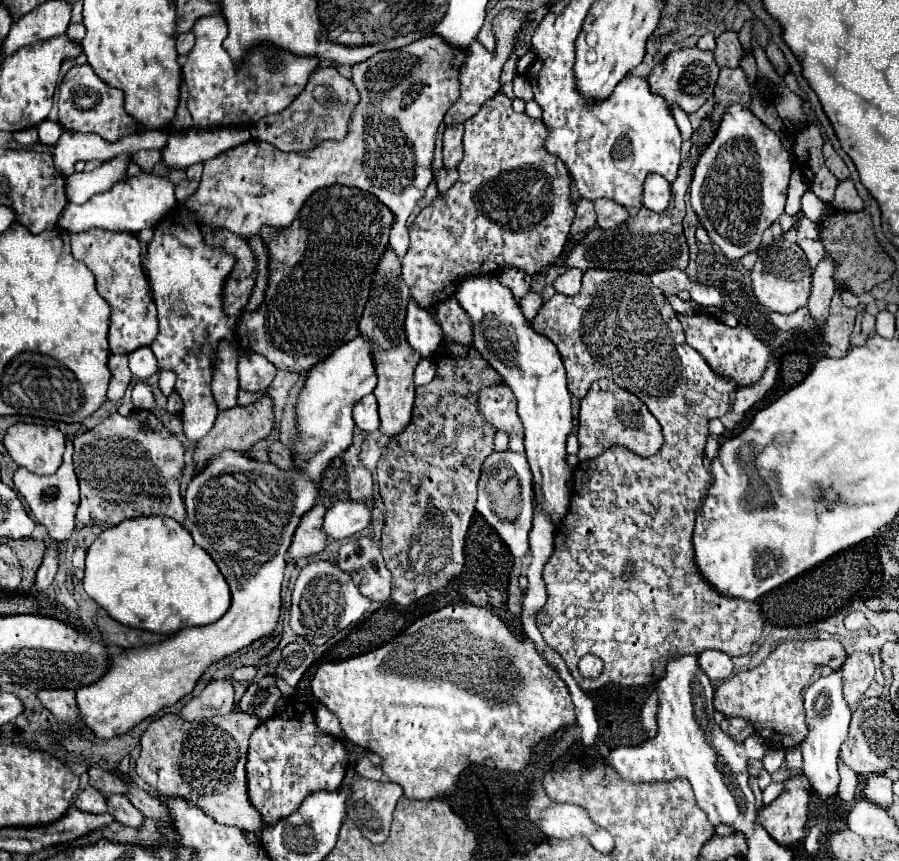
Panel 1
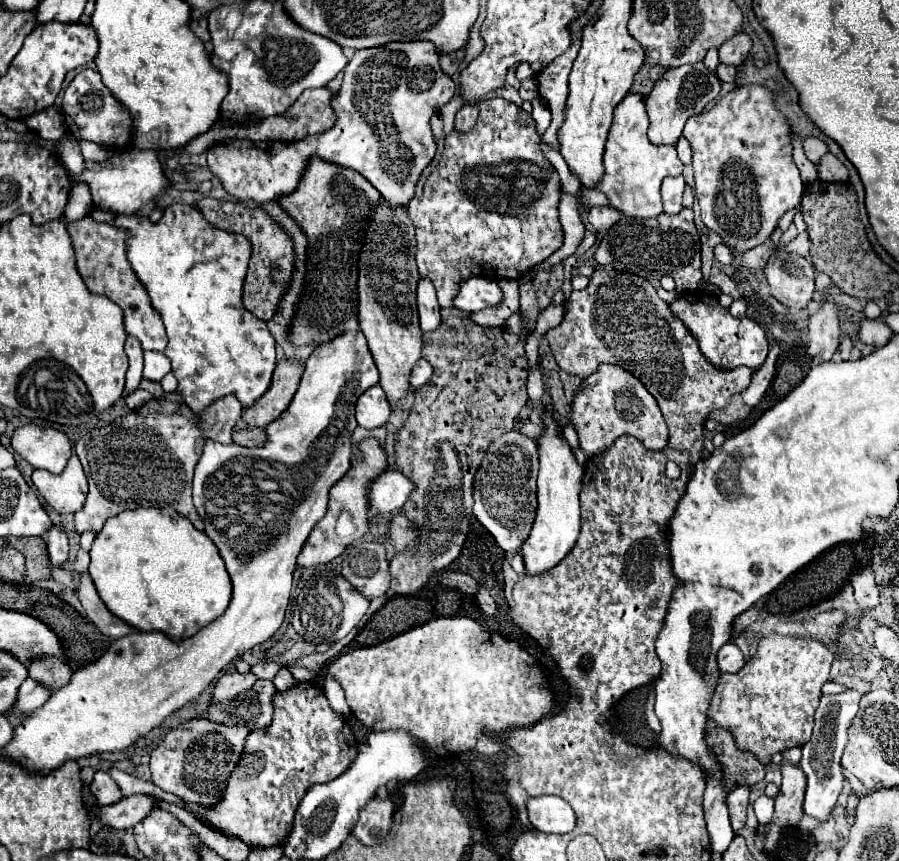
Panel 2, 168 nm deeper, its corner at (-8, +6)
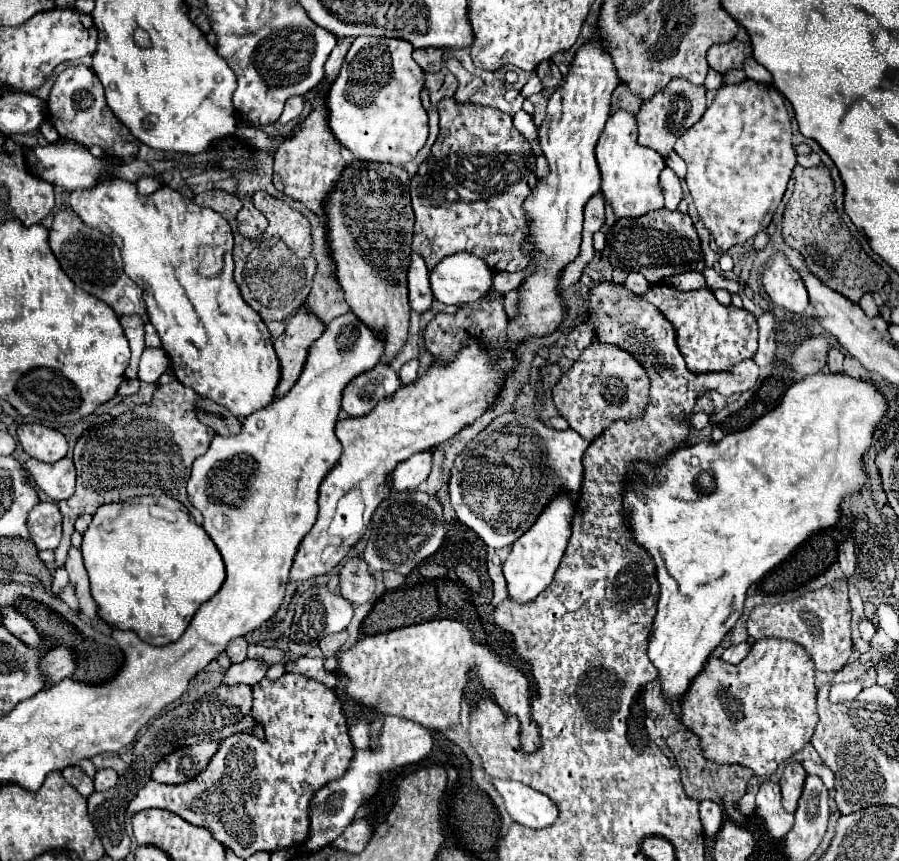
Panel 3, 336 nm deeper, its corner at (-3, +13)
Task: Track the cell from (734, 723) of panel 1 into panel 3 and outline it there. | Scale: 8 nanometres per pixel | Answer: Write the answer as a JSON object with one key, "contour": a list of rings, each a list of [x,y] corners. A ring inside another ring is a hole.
{"contour":[[[685,730],[685,734],[671,734],[667,744],[673,750],[675,760],[679,762],[681,780],[683,780],[683,786],[687,790],[687,796],[691,796],[699,802],[701,800],[713,800],[721,808],[731,808],[735,802],[741,800],[741,796],[745,794],[745,788],[747,788],[747,782],[753,776],[751,770],[747,770],[741,764],[717,764],[717,762],[707,760],[703,750],[701,750],[699,736],[691,730]]]}

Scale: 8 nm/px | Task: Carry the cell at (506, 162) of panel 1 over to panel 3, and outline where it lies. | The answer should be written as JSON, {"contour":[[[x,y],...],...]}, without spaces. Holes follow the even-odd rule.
{"contour":[[[443,98],[439,102],[439,136],[437,136],[433,148],[431,148],[429,158],[419,166],[419,172],[411,180],[411,206],[413,206],[413,212],[415,212],[413,252],[417,252],[425,260],[429,270],[433,270],[445,256],[455,254],[459,250],[479,256],[493,272],[517,272],[517,270],[523,270],[529,264],[529,254],[523,252],[523,246],[525,246],[527,236],[529,236],[527,234],[529,232],[529,220],[527,220],[527,214],[523,210],[523,202],[535,190],[535,184],[537,184],[537,174],[535,174],[535,154],[533,154],[533,148],[525,140],[525,136],[517,132],[517,128],[513,126],[513,118],[509,114],[505,114],[505,112],[501,112],[497,108],[491,108],[491,106],[481,106],[481,104],[473,104],[473,102],[457,104],[453,98]]]}

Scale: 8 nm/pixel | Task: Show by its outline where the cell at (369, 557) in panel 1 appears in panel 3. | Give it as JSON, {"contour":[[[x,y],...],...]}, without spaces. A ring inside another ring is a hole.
{"contour":[[[361,556],[349,558],[339,572],[341,594],[353,604],[365,604],[375,592],[375,576],[369,572],[367,562]]]}

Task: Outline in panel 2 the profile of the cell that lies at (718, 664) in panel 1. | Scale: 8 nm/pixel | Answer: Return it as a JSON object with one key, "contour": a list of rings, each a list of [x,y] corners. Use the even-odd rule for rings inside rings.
{"contour":[[[726,643],[718,653],[718,667],[722,673],[736,673],[744,667],[744,655],[734,643]]]}

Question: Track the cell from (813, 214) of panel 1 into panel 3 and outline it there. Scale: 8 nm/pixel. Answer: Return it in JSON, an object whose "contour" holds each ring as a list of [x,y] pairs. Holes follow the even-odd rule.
{"contour":[[[743,80],[741,84],[735,86],[721,86],[717,90],[713,104],[705,110],[705,114],[677,140],[675,152],[689,166],[685,180],[693,196],[695,208],[723,252],[727,252],[731,246],[745,244],[759,230],[771,224],[773,220],[771,214],[781,204],[791,170],[797,164],[791,138],[793,138],[791,116],[783,96],[771,84]]]}

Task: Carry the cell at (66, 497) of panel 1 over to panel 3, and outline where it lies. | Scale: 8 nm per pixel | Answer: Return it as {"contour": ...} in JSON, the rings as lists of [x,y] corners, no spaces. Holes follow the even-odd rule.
{"contour":[[[65,456],[53,464],[45,464],[45,462],[39,462],[35,458],[29,458],[25,468],[29,470],[35,484],[55,502],[67,500],[75,494],[77,472],[75,472],[71,458]]]}

